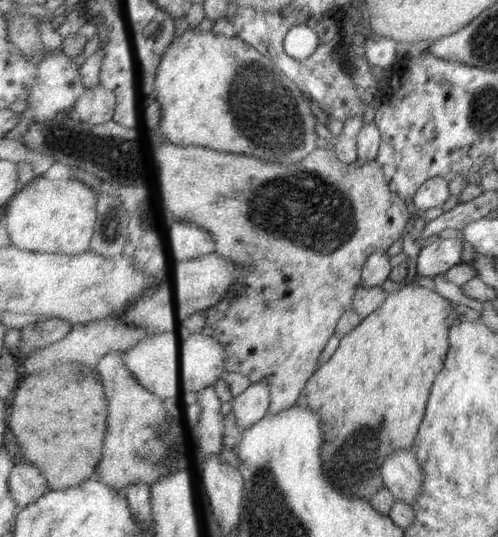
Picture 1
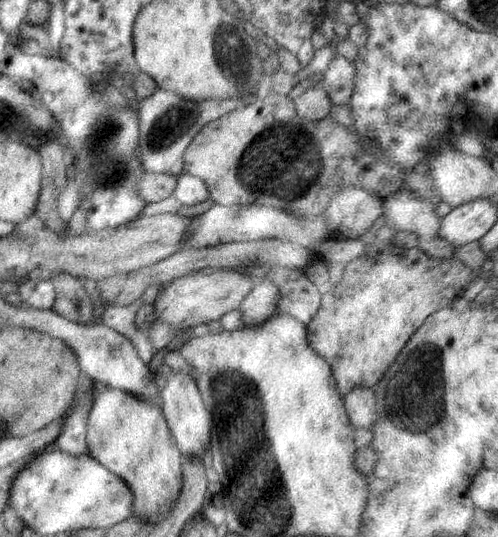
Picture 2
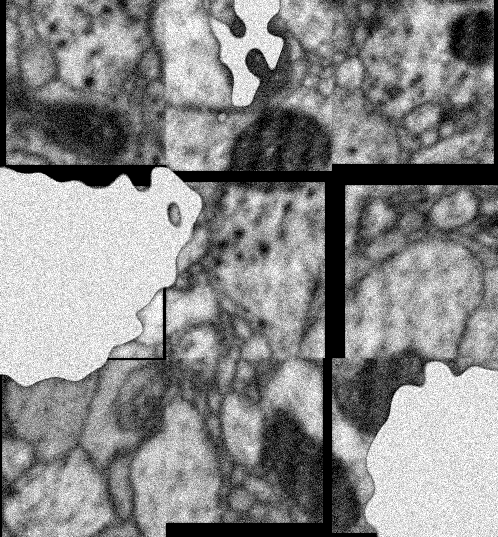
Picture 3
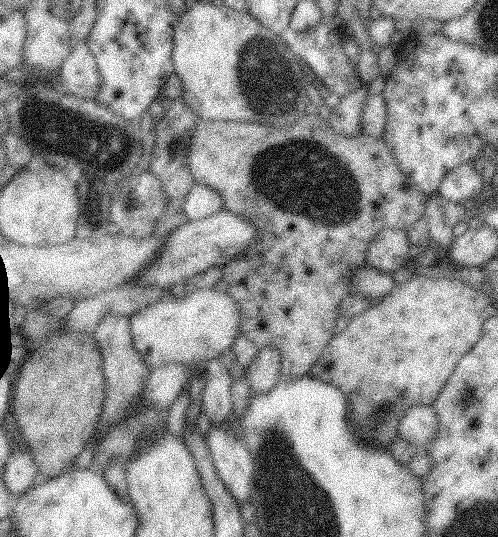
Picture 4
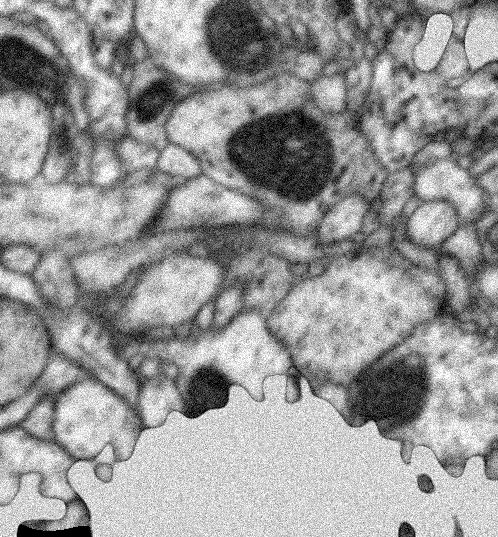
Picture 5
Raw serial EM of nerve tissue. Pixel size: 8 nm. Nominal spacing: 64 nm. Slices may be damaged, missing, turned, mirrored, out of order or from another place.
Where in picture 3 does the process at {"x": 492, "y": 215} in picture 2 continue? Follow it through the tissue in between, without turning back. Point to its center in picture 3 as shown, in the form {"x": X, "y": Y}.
{"x": 454, "y": 211}

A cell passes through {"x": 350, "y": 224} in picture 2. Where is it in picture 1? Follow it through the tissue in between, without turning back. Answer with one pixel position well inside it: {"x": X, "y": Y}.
{"x": 378, "y": 268}

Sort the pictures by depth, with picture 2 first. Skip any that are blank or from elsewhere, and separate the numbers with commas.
2, 5, 4, 1, 3

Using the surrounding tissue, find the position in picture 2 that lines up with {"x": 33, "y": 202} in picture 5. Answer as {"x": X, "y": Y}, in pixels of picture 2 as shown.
{"x": 33, "y": 242}

